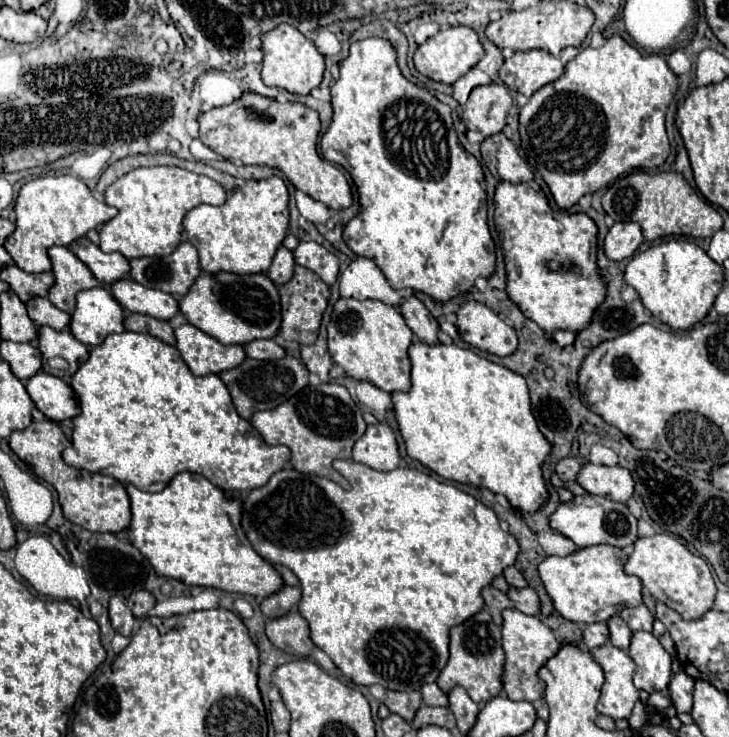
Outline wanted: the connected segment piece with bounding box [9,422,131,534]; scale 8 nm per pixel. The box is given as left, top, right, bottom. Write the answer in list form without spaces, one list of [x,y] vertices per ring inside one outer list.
[[[33,422],[25,430],[15,430],[9,438],[11,450],[31,466],[37,478],[49,482],[57,494],[63,508],[63,514],[73,524],[79,524],[91,532],[123,532],[131,524],[131,506],[129,506],[129,494],[123,482],[103,476],[103,474],[91,474],[85,470],[71,468],[63,462],[63,450],[71,442],[61,432],[59,424],[55,422]]]

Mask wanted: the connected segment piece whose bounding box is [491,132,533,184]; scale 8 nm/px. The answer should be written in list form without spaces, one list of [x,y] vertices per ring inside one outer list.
[[[503,132],[491,136],[491,140],[497,146],[499,180],[507,180],[507,182],[513,182],[513,184],[533,180],[533,172],[527,160],[520,156],[515,144]]]

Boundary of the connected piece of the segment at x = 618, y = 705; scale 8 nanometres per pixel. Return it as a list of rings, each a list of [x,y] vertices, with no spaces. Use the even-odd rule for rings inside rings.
[[[603,644],[591,654],[605,672],[597,710],[613,720],[629,718],[635,702],[639,700],[639,690],[633,686],[635,662],[613,644]]]

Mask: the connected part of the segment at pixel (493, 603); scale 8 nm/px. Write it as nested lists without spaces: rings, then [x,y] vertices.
[[[487,586],[487,588],[483,588],[483,600],[485,600],[487,610],[489,610],[491,616],[493,616],[493,622],[495,622],[497,626],[501,626],[501,624],[503,624],[501,612],[503,612],[505,608],[513,608],[513,602],[509,600],[509,596],[503,594],[503,592],[499,592],[499,590],[493,588],[493,586]]]

